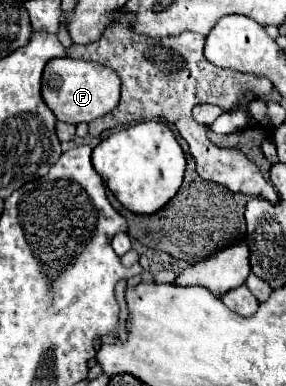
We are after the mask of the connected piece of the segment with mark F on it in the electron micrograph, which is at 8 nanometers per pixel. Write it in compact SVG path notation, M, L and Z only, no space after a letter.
M51 59L43 69L41 79L41 95L47 107L55 113L55 117L63 123L89 123L101 115L111 113L119 103L121 79L113 73L113 69L103 67L101 63L87 63L81 59Z

